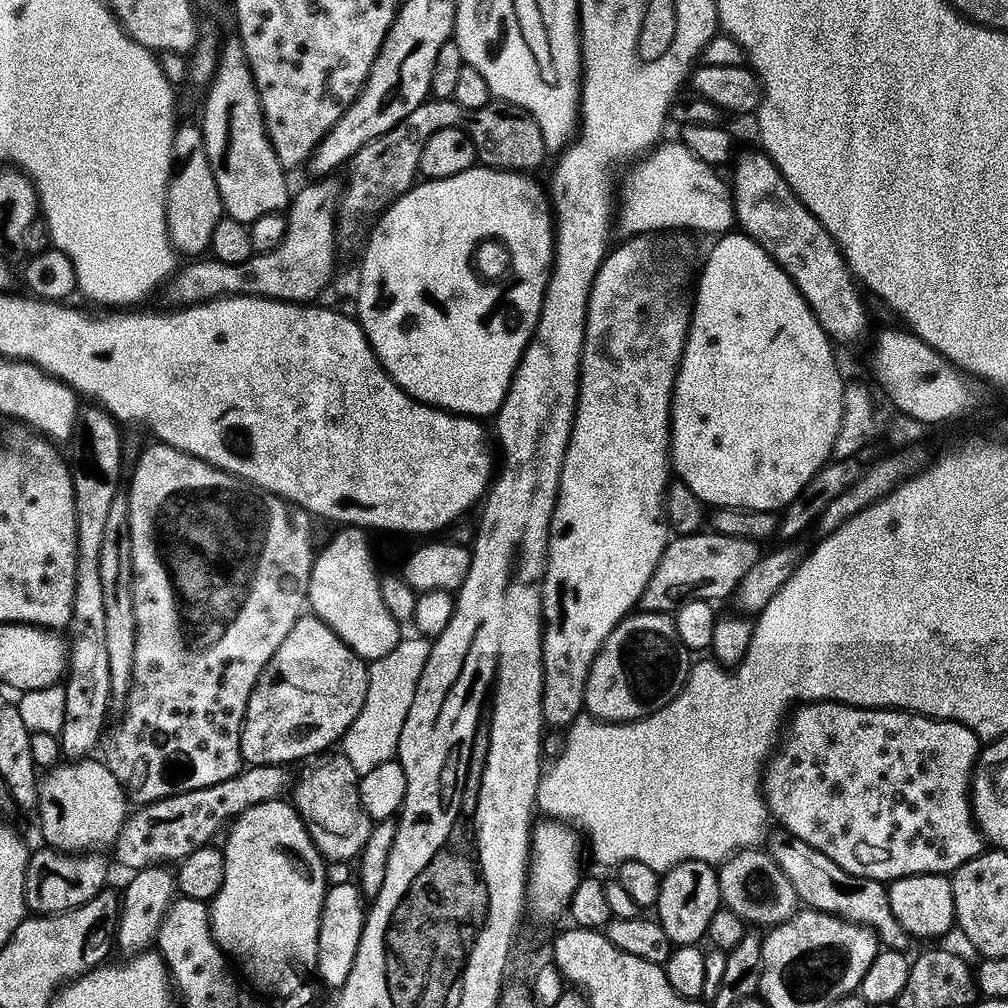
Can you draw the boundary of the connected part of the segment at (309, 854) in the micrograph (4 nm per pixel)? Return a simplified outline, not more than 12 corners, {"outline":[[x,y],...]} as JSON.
{"outline":[[287,799],[231,821],[212,936],[262,991],[316,970],[326,861]]}

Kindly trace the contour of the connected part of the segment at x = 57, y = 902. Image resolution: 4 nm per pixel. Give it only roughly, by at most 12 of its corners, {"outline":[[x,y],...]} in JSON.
{"outline":[[40,846],[28,857],[32,914],[105,891],[109,857]]}

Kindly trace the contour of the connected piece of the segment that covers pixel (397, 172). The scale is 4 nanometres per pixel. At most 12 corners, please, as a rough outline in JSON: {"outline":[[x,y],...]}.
{"outline":[[429,98],[346,165],[339,239],[417,183],[434,130],[461,126],[483,167],[536,170],[526,109]]}

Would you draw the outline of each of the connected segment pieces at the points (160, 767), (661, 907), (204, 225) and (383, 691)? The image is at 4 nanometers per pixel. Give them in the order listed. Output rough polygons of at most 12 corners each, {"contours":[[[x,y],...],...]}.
{"contours":[[[156,442],[126,495],[140,806],[234,778],[314,520]],[[717,869],[663,873],[654,912],[673,945],[699,943],[721,904]],[[177,127],[164,201],[177,253],[200,258],[225,215],[199,127]],[[429,637],[368,664],[342,738],[359,777],[395,757]]]}

